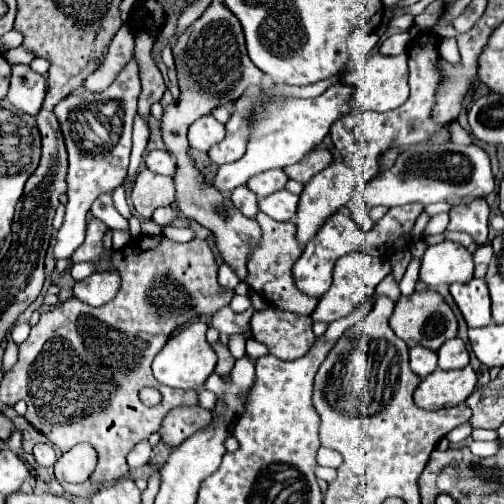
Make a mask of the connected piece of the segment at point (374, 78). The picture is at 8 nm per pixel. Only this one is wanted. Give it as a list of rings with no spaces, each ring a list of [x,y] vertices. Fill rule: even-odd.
[[[372,55],[365,68],[357,62],[356,105],[364,111],[392,111],[408,99],[408,55]]]

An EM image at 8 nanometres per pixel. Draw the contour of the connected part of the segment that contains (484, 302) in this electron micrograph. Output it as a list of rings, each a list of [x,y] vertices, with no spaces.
[[[472,279],[468,283],[452,283],[450,295],[462,311],[468,327],[484,327],[492,323],[491,299],[484,279]]]

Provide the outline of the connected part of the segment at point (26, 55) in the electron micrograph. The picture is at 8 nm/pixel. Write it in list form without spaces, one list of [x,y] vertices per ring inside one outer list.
[[[16,47],[16,49],[10,49],[6,55],[4,55],[4,59],[10,63],[26,63],[26,65],[30,65],[32,63],[32,59],[36,59],[36,55],[32,55],[32,51],[28,51],[26,47]]]

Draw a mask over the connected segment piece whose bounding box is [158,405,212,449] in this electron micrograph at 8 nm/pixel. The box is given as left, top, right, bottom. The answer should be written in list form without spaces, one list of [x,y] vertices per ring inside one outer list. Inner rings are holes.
[[[176,407],[168,413],[160,427],[160,441],[168,447],[178,447],[184,439],[188,439],[198,429],[206,427],[212,419],[212,413],[202,407]]]

